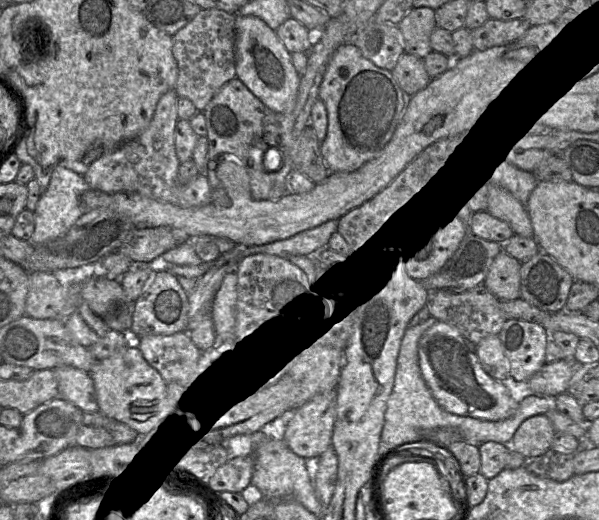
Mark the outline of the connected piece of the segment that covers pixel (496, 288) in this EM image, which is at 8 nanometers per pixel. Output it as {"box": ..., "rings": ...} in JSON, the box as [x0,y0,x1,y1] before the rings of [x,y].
{"box":[484,251,521,300],"rings":[[[501,251],[493,260],[484,284],[499,300],[514,300],[520,297],[521,262]]]}

